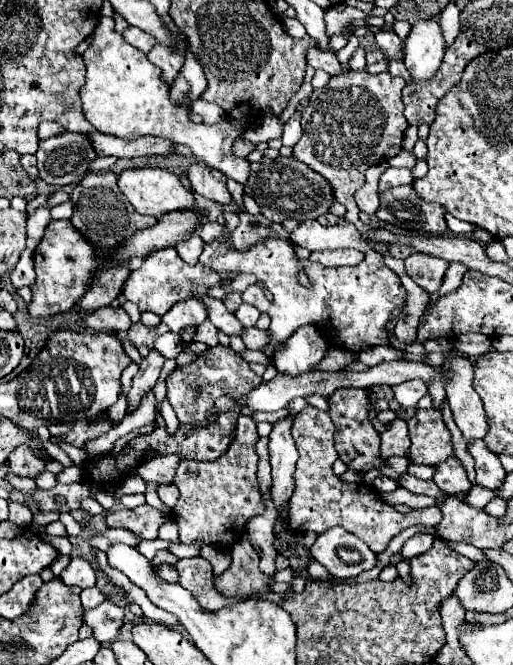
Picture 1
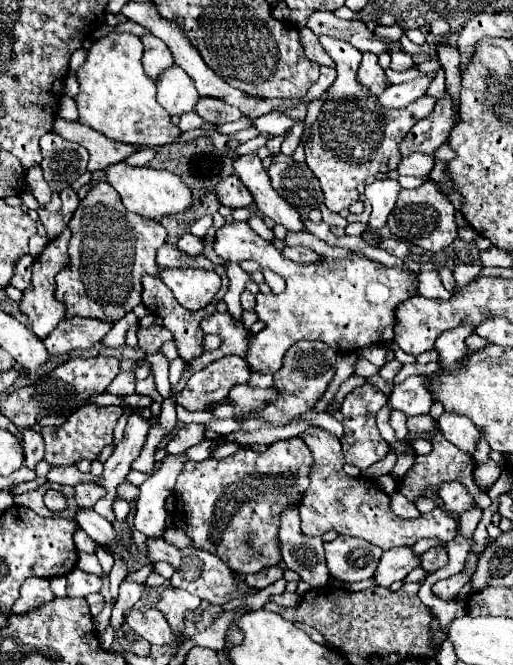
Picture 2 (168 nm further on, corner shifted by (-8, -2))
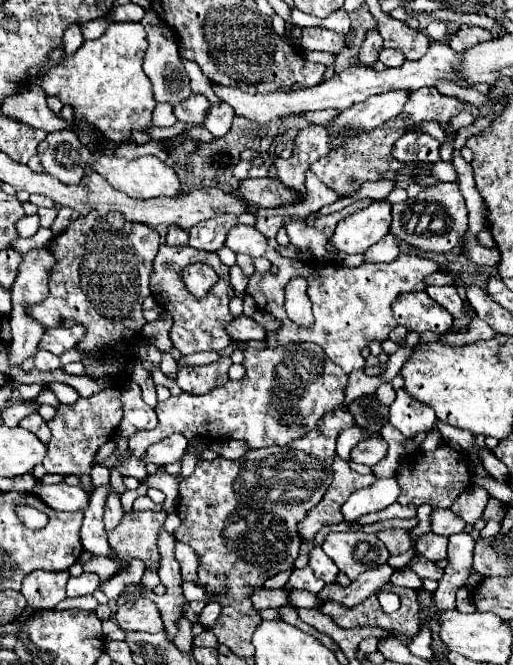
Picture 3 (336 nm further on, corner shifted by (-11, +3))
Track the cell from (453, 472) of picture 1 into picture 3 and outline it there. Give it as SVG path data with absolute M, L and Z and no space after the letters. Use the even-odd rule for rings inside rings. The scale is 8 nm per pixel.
M475 485L475 487L469 487L463 493L459 493L459 497L451 505L451 511L457 517L461 517L465 523L475 523L481 517L487 501L489 501L487 491L479 485Z

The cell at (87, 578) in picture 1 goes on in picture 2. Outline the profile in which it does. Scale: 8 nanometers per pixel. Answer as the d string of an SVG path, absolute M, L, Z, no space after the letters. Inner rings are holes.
M74 568L70 574L66 574L68 578L68 596L76 598L76 596L88 596L92 592L100 592L102 580L94 574L88 574L80 568Z

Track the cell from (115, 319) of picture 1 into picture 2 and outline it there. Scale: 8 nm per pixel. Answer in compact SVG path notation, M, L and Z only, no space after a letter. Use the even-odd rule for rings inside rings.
M92 318L62 320L44 340L44 346L52 356L66 354L76 348L90 348L92 344L100 342L110 328L112 324L104 320L92 320Z

